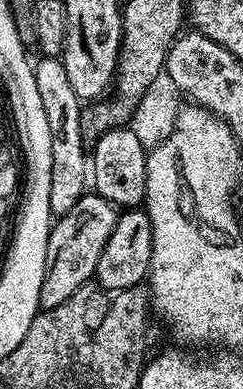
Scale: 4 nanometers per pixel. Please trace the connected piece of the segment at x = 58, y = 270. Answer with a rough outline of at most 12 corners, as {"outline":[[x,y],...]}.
{"outline":[[84,194],[51,223],[43,309],[94,280],[120,215]]}

